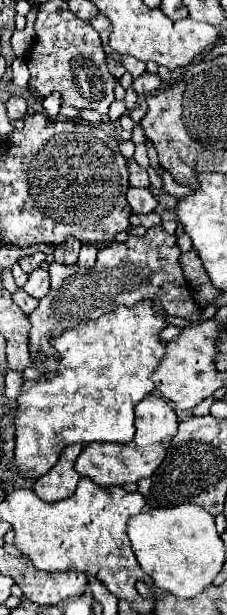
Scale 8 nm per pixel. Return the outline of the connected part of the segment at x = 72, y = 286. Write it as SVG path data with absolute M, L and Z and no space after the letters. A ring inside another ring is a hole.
M160 225L150 227L144 237L128 237L124 243L112 243L98 251L98 261L92 269L80 265L50 265L50 293L40 299L40 305L28 315L34 325L28 337L32 367L24 371L24 379L40 379L40 365L44 363L50 373L58 371L58 355L50 345L50 339L78 327L80 321L98 319L104 313L114 311L118 305L136 305L138 301L152 299L156 309L166 315L174 315L196 323L202 309L192 301L180 269L180 249L176 237L168 235ZM68 303L68 305L66 305ZM42 313L42 315L40 315ZM42 357L42 359L40 359Z

